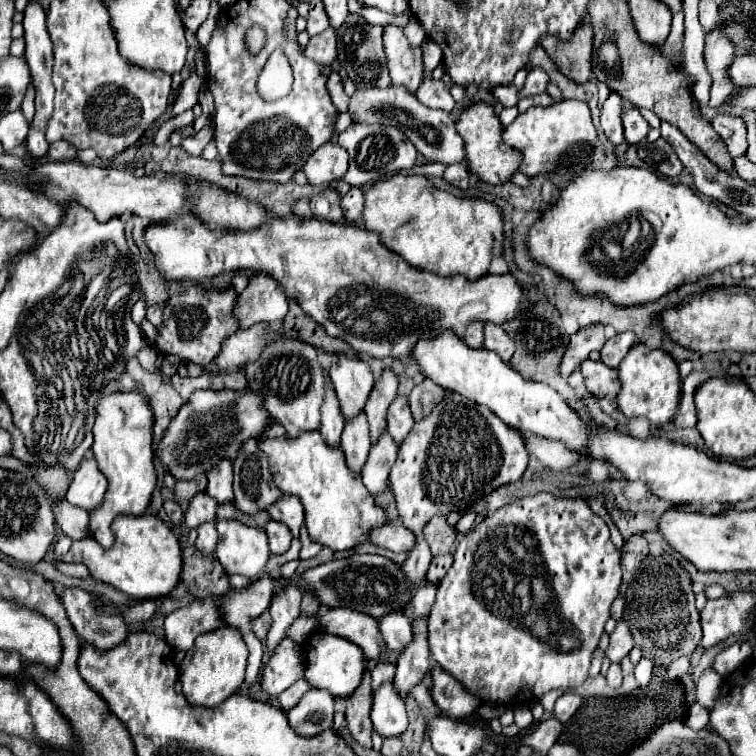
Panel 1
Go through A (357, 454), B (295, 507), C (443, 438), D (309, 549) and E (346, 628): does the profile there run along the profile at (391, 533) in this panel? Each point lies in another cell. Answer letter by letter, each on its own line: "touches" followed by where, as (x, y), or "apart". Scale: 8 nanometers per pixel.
A: apart
B: apart
C: touches (411, 533)
D: apart
E: apart

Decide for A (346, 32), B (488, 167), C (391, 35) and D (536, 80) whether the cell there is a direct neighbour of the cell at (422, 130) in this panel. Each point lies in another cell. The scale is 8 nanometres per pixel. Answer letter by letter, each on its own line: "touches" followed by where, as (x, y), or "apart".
A: touches (373, 87)
B: touches (461, 139)
C: touches (403, 88)
D: apart

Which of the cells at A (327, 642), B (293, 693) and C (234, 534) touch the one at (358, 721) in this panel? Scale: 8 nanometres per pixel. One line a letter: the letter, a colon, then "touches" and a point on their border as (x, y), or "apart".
A: touches (358, 685)
B: apart
C: apart

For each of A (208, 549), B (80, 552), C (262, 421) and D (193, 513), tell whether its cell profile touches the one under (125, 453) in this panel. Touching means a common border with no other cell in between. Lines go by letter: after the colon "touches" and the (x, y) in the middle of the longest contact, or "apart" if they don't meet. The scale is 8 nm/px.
A: apart
B: touches (113, 530)
C: touches (153, 451)
D: apart

